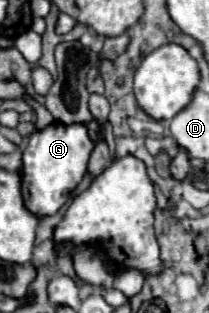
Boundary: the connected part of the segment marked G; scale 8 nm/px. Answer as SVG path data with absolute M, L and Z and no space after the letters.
M54 122L44 130L36 130L24 150L24 166L20 171L21 191L26 208L34 216L56 214L72 196L88 168L88 158L94 142L88 138L84 124Z

